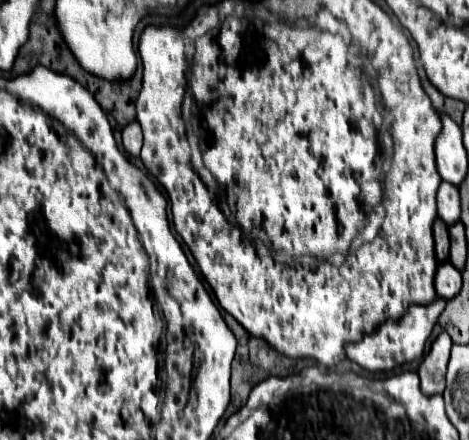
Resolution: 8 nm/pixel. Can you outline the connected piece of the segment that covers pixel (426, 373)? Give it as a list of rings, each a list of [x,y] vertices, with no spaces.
[[[446,331],[438,335],[438,339],[432,343],[430,353],[424,357],[424,361],[418,367],[420,375],[420,389],[426,395],[436,395],[444,391],[444,375],[446,375],[446,365],[450,357],[450,347],[452,339]]]

